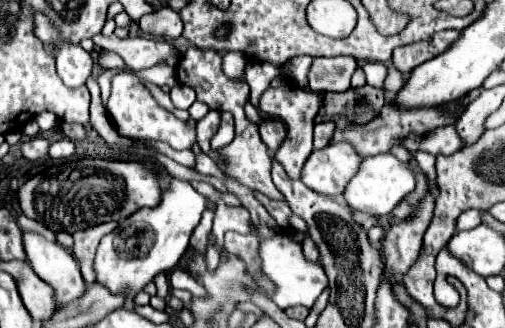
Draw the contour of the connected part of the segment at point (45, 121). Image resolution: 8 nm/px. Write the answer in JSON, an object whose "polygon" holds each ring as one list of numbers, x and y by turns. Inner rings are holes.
{"polygon":[[43,112,43,114,37,114,35,116,35,120,37,120,37,124,40,128,41,132,47,132,47,130,51,130,53,126,57,126,57,116,53,116,51,112]]}

